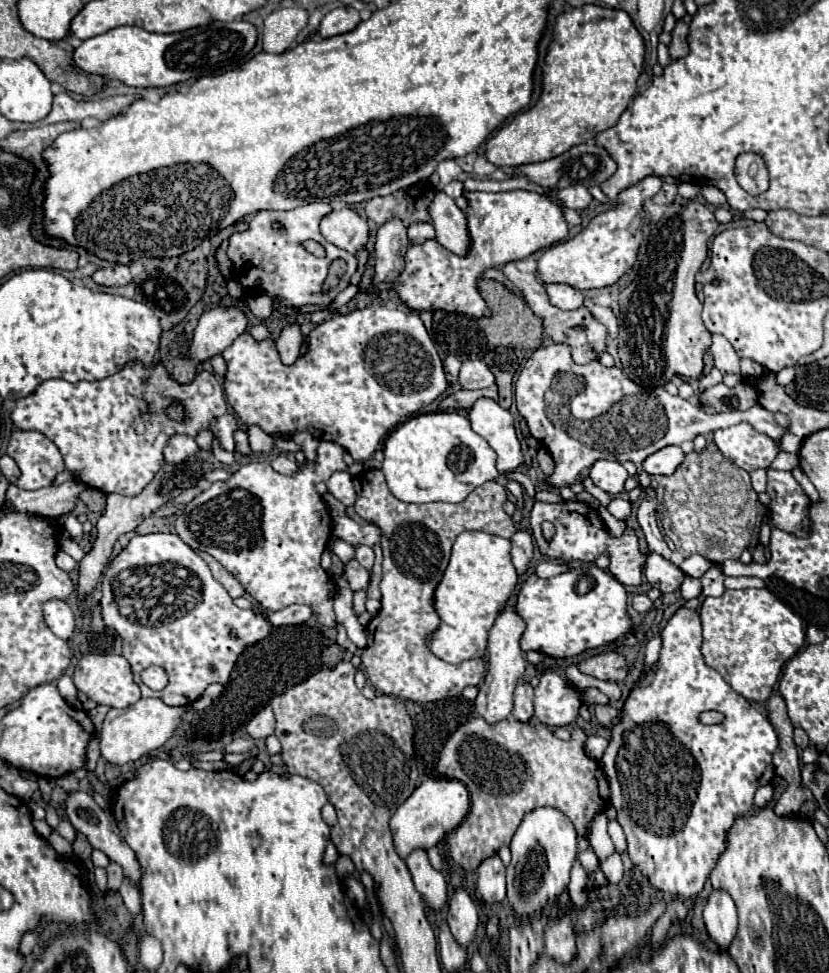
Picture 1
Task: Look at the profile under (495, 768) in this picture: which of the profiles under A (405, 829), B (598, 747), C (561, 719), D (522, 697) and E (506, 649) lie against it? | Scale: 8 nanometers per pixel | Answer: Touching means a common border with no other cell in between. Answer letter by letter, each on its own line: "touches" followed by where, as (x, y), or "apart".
A: touches (469, 800)
B: touches (586, 751)
C: touches (542, 723)
D: touches (521, 720)
E: touches (489, 722)

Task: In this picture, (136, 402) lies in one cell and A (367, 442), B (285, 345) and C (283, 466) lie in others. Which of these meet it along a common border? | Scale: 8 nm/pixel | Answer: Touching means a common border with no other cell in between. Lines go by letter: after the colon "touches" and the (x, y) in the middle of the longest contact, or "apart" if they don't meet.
A: touches (229, 406)
B: apart
C: apart

